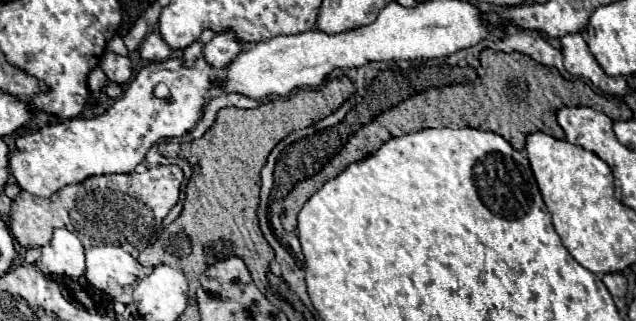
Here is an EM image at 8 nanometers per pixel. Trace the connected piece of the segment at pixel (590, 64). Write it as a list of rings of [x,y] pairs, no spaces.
[[[568,34],[568,36],[560,38],[560,42],[562,42],[562,52],[564,52],[564,68],[572,76],[590,78],[594,82],[594,86],[598,86],[602,82],[604,72],[598,66],[598,62],[594,60],[594,56],[590,54],[582,36],[580,34]]]

